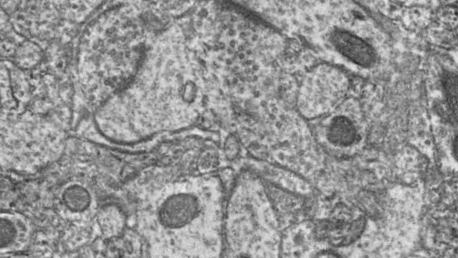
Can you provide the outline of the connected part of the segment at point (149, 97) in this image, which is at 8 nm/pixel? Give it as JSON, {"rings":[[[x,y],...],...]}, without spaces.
{"rings":[[[175,22],[161,31],[145,26],[142,59],[134,76],[93,113],[94,121],[105,137],[114,142],[133,144],[160,132],[177,132],[196,126],[199,115],[207,108],[206,84],[201,63],[197,62],[193,51],[187,48],[186,38],[186,31]]]}

